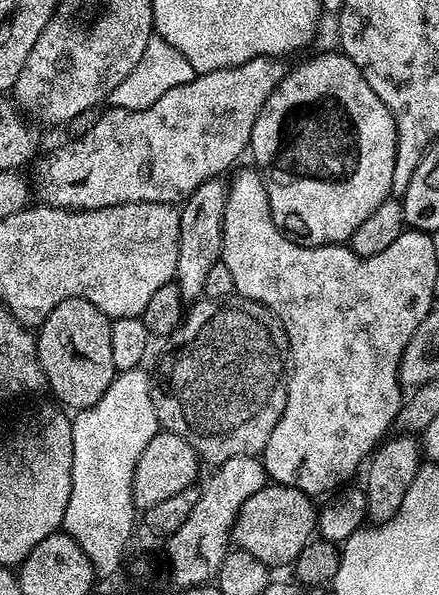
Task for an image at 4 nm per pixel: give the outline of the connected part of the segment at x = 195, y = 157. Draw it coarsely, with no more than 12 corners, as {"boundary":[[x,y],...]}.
{"boundary":[[276,57],[108,107],[36,163],[41,204],[183,204],[237,166]]}

